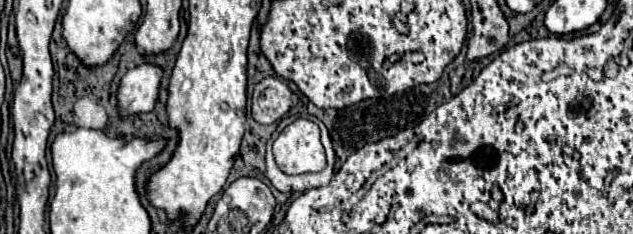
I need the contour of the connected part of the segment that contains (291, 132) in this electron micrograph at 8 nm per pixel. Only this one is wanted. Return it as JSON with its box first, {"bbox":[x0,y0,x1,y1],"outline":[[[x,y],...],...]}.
{"bbox":[274,119,326,175],"outline":[[[308,119],[290,123],[274,141],[274,157],[278,167],[288,175],[322,171],[326,157],[318,125]]]}

